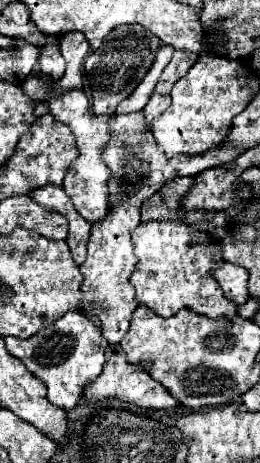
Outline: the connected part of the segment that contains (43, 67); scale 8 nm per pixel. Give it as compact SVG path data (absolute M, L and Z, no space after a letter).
M46 36L46 44L40 48L40 54L38 54L38 64L40 64L40 72L44 76L50 76L52 82L62 78L66 70L66 62L60 54L56 36Z

